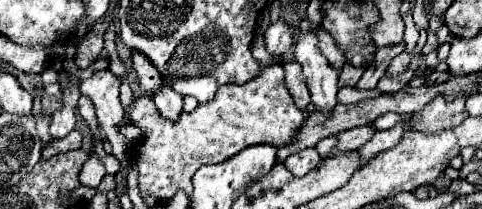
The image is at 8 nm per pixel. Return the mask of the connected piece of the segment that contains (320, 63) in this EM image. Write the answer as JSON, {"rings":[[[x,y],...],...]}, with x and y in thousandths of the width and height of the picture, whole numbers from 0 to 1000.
{"rings":[[[618,158],[618,196],[610,215],[614,292],[631,330],[631,368],[643,426],[647,502],[656,531],[672,550],[689,550],[697,512],[701,445],[701,349],[676,301],[676,273],[660,244],[660,187],[651,158]]]}

